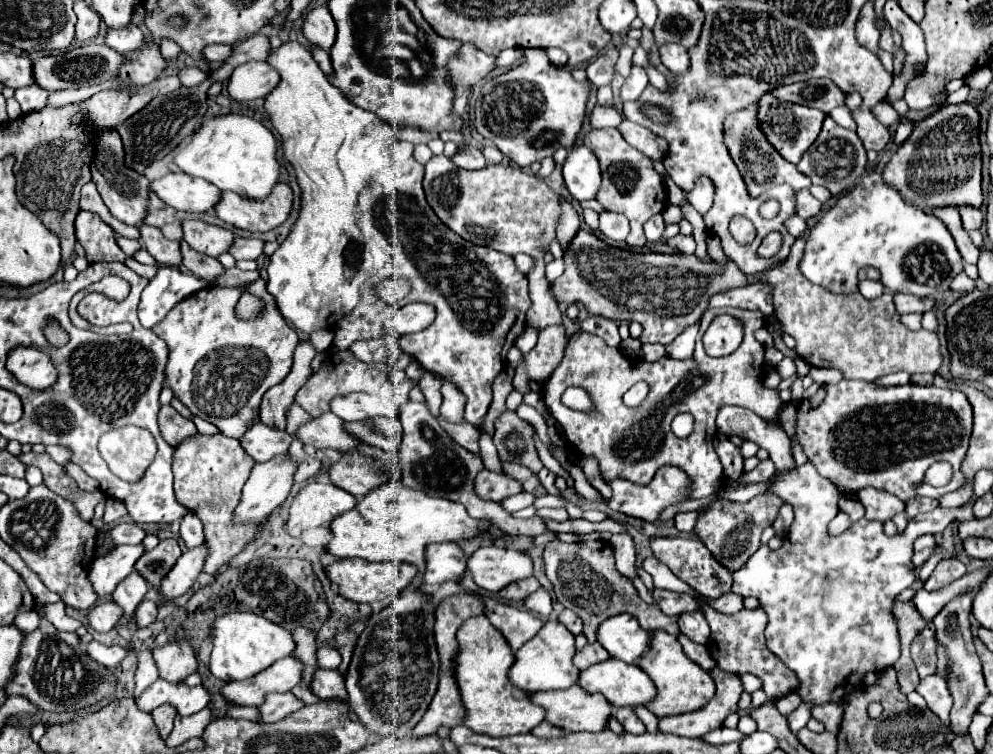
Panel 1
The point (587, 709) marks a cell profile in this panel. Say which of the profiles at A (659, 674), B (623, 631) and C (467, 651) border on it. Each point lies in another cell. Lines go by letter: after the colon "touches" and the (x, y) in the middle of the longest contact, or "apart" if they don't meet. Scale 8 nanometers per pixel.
A: apart
B: apart
C: touches (539, 704)

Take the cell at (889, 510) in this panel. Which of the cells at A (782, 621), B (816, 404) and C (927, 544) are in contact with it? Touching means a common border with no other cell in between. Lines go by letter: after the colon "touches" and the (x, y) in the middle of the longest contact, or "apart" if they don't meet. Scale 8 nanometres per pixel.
A: touches (873, 520)
B: touches (880, 490)
C: apart

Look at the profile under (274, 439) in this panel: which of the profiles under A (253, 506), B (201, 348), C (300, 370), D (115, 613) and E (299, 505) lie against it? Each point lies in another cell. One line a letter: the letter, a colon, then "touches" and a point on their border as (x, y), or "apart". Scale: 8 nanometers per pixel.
A: touches (271, 457)
B: touches (248, 429)
C: touches (271, 426)
D: apart
E: apart

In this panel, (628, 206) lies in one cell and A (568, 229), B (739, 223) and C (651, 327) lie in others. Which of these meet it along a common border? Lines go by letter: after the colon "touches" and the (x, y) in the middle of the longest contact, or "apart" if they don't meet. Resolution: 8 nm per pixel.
A: apart
B: apart
C: touches (630, 249)

